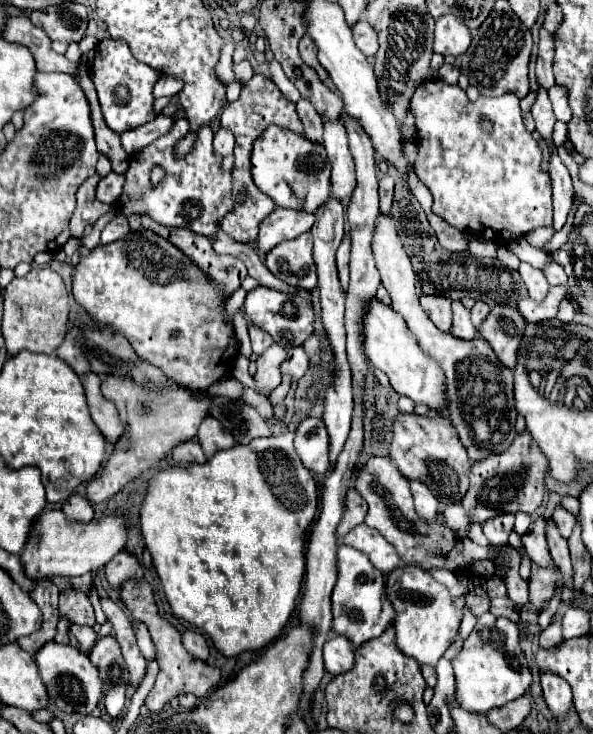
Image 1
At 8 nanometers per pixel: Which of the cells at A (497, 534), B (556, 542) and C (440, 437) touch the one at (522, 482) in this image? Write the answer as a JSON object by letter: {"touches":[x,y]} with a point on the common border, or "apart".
{"A":{"touches":[497,515]},"B":"apart","C":{"touches":[469,482]}}

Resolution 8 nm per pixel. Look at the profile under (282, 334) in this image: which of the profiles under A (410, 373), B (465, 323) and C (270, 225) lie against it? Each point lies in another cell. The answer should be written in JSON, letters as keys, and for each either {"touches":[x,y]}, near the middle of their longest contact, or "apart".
{"A":"apart","B":"apart","C":"apart"}

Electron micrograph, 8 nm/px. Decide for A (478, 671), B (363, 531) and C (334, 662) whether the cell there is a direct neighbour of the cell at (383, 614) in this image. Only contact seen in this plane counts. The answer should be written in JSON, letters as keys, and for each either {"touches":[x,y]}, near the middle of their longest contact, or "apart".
{"A":"apart","B":{"touches":[367,556]},"C":{"touches":[347,638]}}

